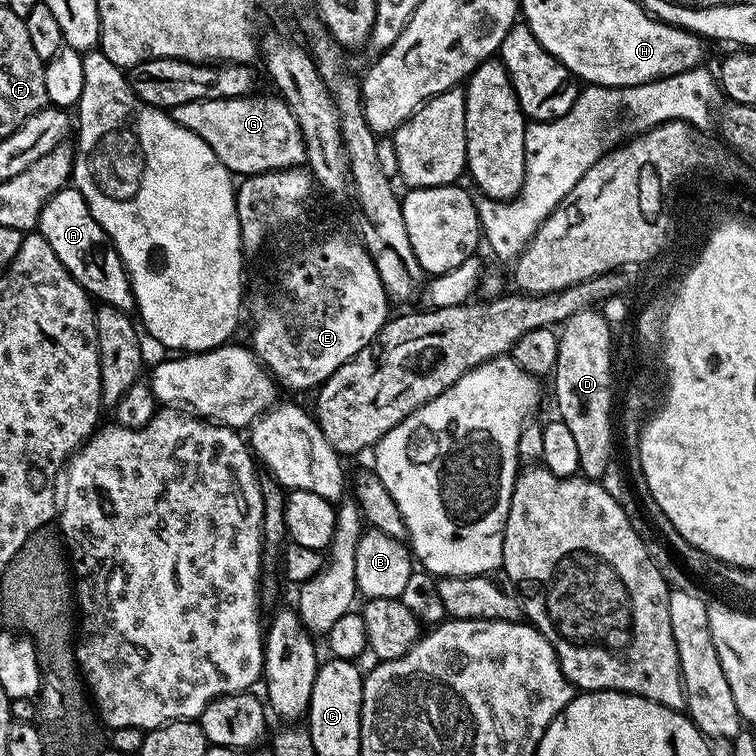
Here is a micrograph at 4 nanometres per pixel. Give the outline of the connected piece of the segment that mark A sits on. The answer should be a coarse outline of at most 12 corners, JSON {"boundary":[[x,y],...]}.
{"boundary":[[74,186],[38,231],[89,297],[136,312],[128,271]]}

